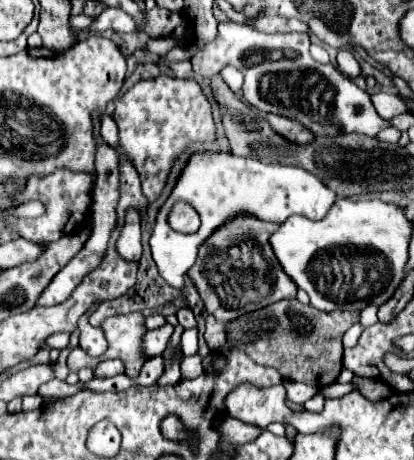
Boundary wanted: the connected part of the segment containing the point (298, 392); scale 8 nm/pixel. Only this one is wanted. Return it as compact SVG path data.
M284 379L282 383L284 383L284 387L286 387L288 399L294 401L294 403L298 403L298 405L304 405L310 397L316 395L316 387L314 387L314 385L304 385L304 383L288 381L288 379Z

